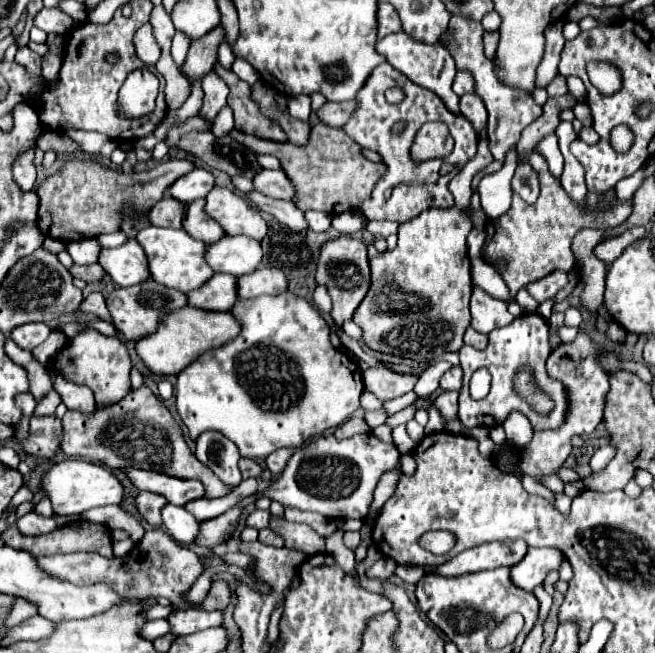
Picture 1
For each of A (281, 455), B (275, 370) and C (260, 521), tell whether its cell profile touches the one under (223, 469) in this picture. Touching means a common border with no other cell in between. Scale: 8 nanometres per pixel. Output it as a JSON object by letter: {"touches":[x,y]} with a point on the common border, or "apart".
{"A":"apart","B":{"touches":[223,435]},"C":"apart"}

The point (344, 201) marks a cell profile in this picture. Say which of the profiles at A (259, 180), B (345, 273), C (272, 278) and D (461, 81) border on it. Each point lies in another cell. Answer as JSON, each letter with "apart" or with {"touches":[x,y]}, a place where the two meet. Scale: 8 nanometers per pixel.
{"A":{"touches":[290,181]},"B":"apart","C":"apart","D":"apart"}

